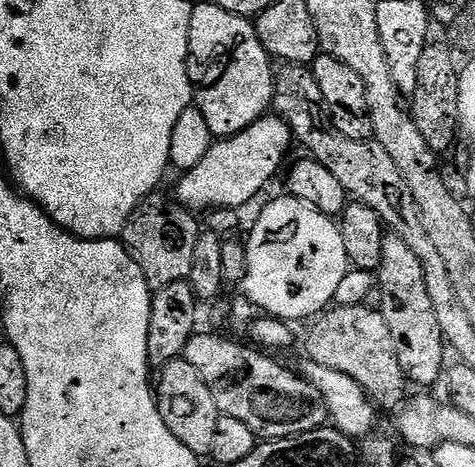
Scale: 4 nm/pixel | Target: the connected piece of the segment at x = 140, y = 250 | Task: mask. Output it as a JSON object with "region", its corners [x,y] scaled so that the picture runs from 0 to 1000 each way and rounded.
{"region":[[[316,418],[291,439],[284,454],[272,465],[272,475],[255,488],[251,514],[263,535],[293,563],[293,580],[309,597],[309,606],[324,619],[341,619],[360,606],[377,606],[396,595],[402,580],[402,561],[411,555],[411,520],[419,520],[419,503],[427,497],[425,484],[415,484],[415,473],[404,454],[387,439],[375,435],[362,420],[331,422]]]}

